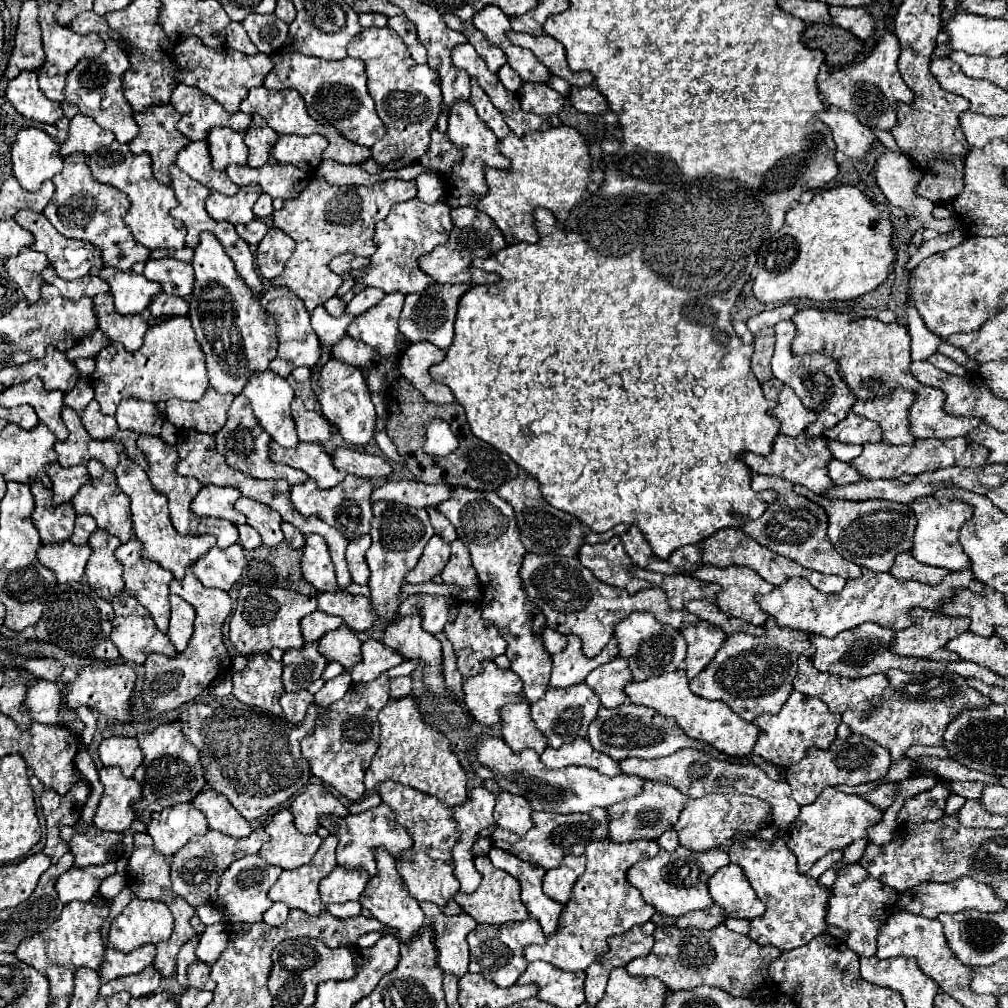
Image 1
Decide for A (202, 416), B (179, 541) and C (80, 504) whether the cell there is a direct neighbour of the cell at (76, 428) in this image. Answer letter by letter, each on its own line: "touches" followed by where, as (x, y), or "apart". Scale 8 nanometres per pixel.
A: apart
B: touches (117, 460)
C: touches (100, 462)

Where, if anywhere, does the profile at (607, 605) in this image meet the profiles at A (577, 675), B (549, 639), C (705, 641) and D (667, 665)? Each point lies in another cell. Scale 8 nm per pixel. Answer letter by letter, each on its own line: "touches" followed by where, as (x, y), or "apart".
A: touches (581, 645)
B: touches (556, 630)
C: touches (689, 622)
D: touches (648, 612)

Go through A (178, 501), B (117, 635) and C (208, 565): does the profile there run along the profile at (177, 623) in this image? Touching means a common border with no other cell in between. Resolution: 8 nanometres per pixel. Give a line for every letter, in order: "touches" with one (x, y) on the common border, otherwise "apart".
A: apart
B: touches (171, 642)
C: apart

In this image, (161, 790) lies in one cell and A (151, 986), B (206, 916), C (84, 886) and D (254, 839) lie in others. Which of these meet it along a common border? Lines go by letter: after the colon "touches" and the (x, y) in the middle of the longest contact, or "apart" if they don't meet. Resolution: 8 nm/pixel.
A: apart
B: apart
C: apart
D: apart

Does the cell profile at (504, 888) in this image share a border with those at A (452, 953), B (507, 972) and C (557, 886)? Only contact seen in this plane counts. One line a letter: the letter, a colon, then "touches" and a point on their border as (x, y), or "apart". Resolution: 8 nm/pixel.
A: touches (471, 916)
B: touches (504, 923)
C: apart

